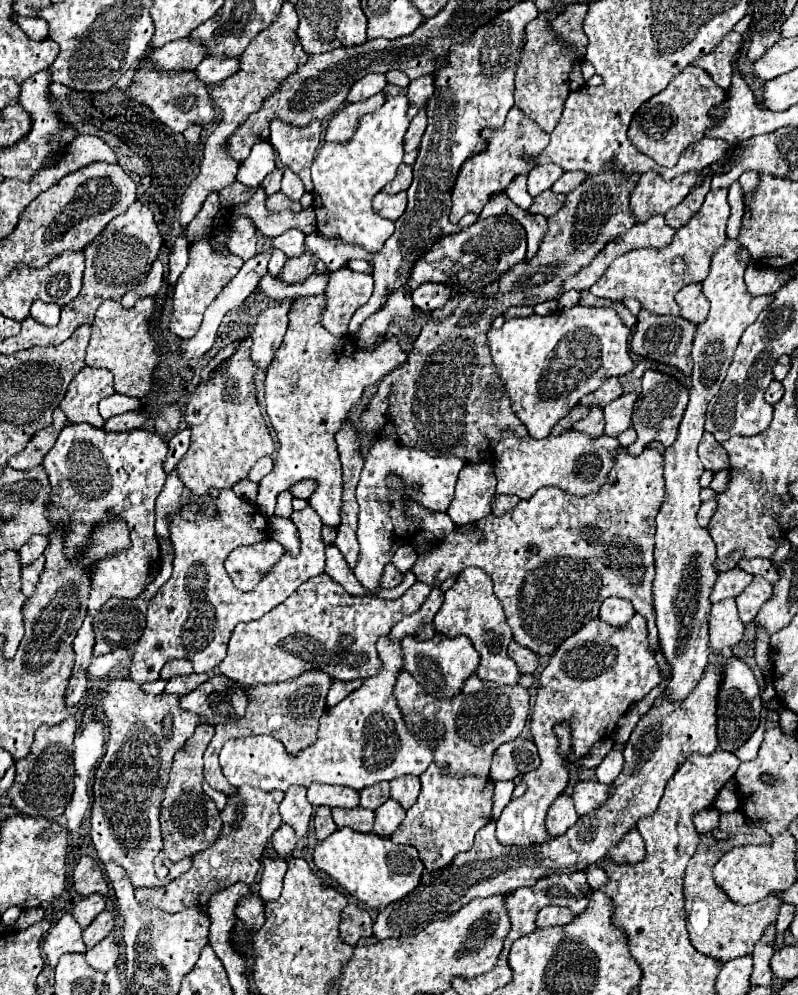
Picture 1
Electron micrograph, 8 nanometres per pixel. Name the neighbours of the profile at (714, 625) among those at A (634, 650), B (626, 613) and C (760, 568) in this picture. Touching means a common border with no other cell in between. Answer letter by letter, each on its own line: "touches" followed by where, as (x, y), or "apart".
A: apart
B: apart
C: apart

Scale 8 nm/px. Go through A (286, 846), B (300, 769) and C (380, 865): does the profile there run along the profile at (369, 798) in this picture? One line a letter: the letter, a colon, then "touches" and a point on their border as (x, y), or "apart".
A: apart
B: touches (374, 783)
C: apart

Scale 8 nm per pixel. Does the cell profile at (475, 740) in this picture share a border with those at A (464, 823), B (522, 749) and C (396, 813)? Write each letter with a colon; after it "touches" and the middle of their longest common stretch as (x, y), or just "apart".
A: touches (458, 775)
B: touches (495, 751)
C: apart

